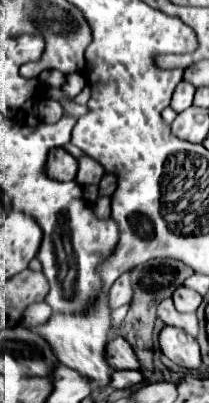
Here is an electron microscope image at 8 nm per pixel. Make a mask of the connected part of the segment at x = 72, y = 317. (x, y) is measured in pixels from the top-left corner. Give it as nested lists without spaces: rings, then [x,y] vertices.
[[[100,301],[92,313],[84,313],[84,317],[76,317],[76,313],[56,313],[46,323],[32,327],[34,333],[40,333],[52,349],[56,349],[56,357],[60,357],[60,363],[66,367],[72,367],[80,371],[84,377],[90,377],[94,385],[104,387],[110,377],[110,365],[104,359],[106,343],[108,343],[108,329],[110,329],[110,309],[106,301]]]

